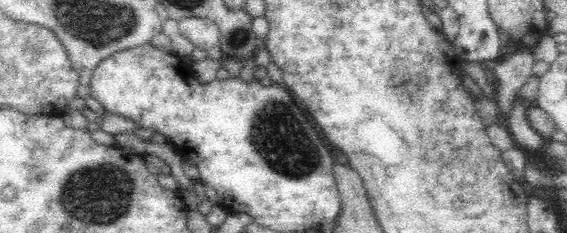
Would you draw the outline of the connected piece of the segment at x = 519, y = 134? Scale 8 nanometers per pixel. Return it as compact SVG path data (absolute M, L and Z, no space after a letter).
M518 98L518 104L516 104L514 112L510 114L504 128L507 129L509 137L516 146L526 151L538 151L543 148L545 138L530 125L527 115L528 107L529 105L523 99Z

